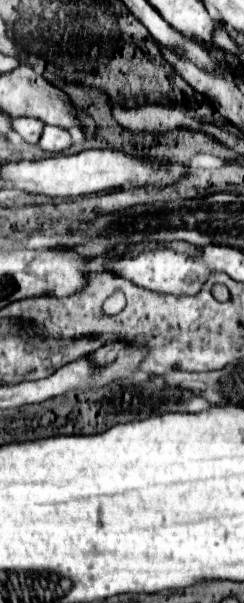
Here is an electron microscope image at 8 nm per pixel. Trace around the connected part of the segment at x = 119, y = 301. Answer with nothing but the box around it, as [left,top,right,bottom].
[103,291,126,315]

